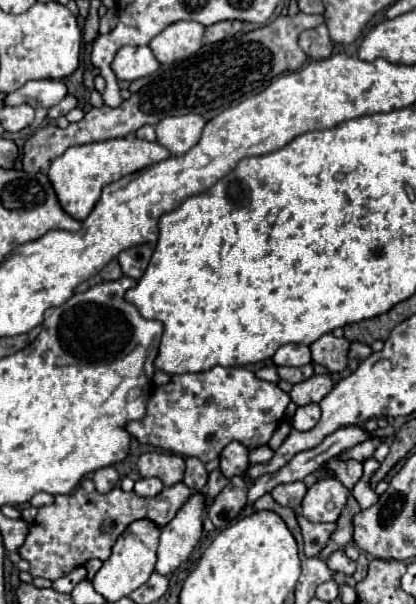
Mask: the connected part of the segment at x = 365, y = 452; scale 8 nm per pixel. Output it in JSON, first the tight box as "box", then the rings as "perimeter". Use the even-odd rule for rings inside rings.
{"box":[340,438,382,462],"perimeter":[[[372,438],[370,442],[362,442],[362,444],[354,446],[354,450],[348,450],[348,452],[340,454],[340,459],[354,459],[363,462],[364,460],[370,458],[370,456],[373,456],[376,446],[378,446],[380,442],[382,442],[382,438]]]}

